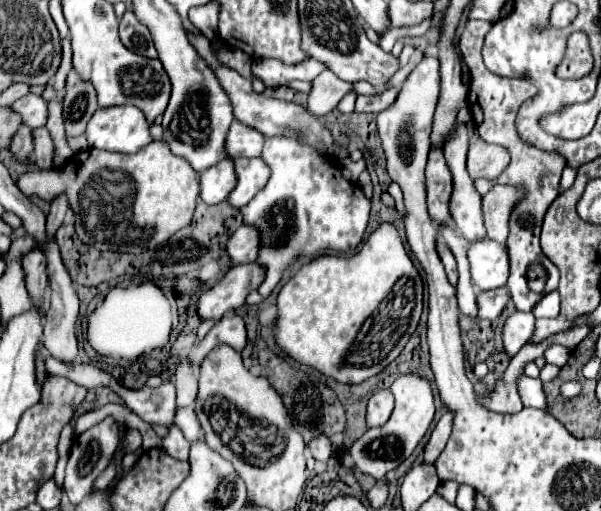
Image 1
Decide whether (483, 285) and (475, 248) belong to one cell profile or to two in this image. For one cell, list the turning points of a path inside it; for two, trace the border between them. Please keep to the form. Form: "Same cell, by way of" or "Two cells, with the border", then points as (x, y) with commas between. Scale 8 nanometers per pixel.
Same cell, by way of (482, 267)

